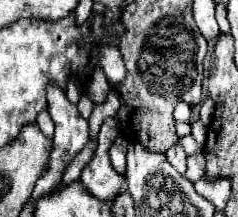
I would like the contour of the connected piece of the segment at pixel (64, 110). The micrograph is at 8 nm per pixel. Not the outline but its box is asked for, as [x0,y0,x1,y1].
[32,84,88,198]

